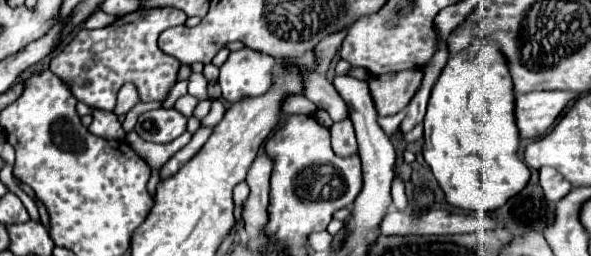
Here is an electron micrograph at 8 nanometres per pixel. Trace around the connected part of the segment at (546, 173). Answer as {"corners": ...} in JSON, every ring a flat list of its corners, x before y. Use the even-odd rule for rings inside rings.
{"corners":[[553,167,539,169,539,179,543,193,549,201,559,201,573,189,571,183,567,183,567,179,563,179,563,175,559,175,559,171,555,171]]}

